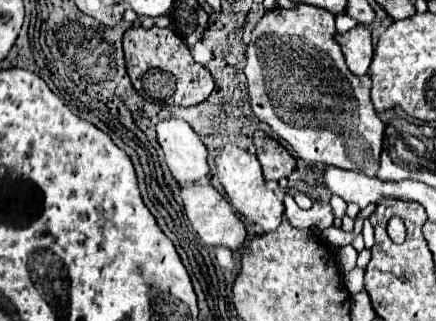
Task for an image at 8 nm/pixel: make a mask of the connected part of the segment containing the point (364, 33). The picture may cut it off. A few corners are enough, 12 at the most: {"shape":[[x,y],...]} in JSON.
{"shape":[[369,27],[337,33],[349,71],[367,75],[373,57]]}

